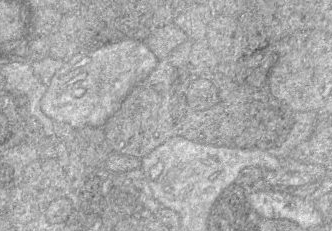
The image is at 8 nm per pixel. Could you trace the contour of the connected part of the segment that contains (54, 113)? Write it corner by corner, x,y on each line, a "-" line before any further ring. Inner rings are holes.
126,39
91,53
78,53
65,61
47,85
40,106
54,122
65,122
74,129
86,126
102,128
120,108
130,91
143,81
159,60
145,41

